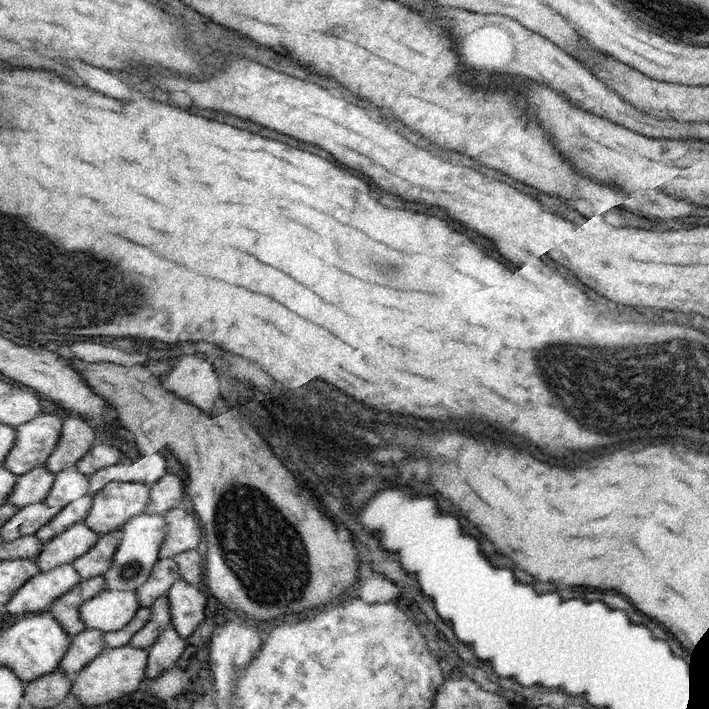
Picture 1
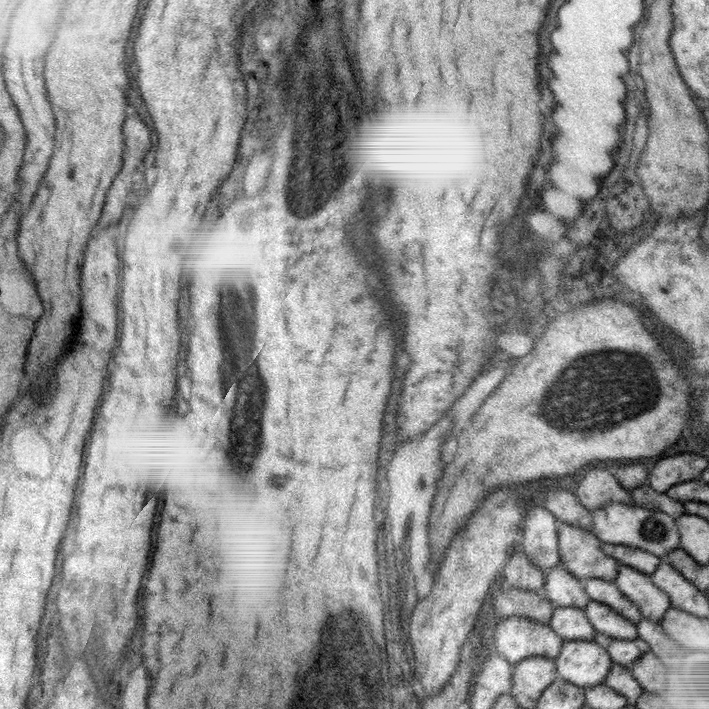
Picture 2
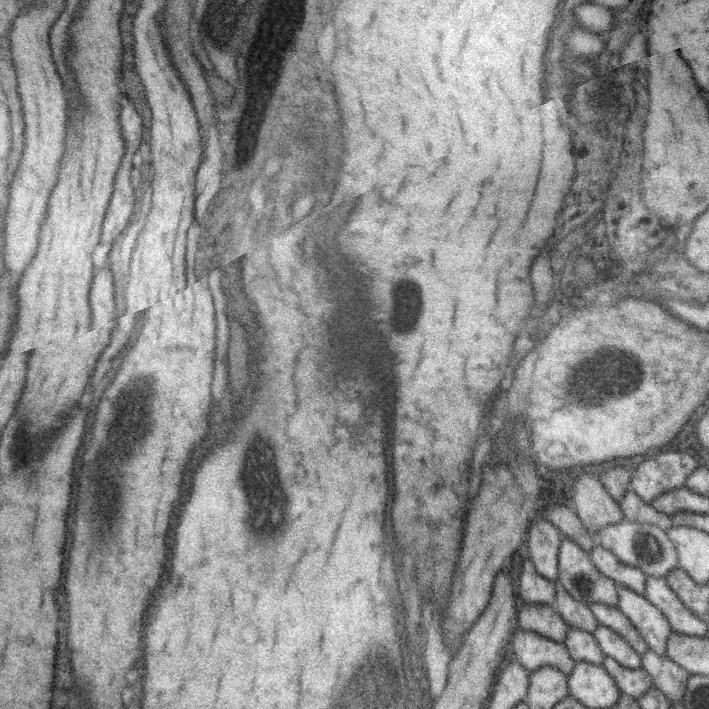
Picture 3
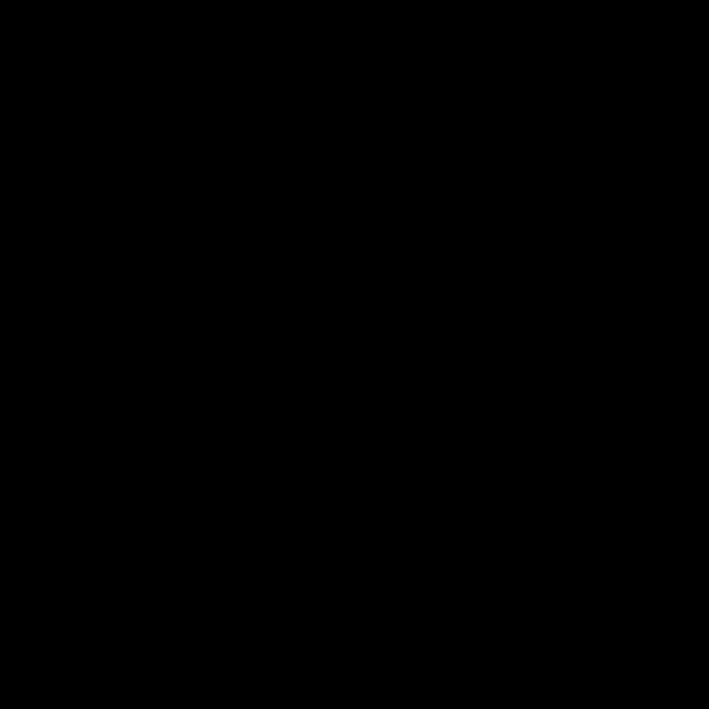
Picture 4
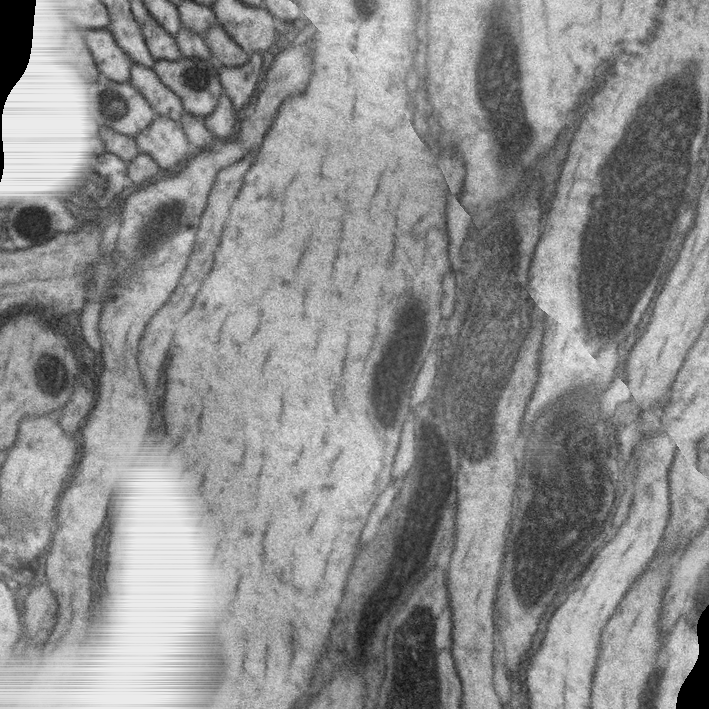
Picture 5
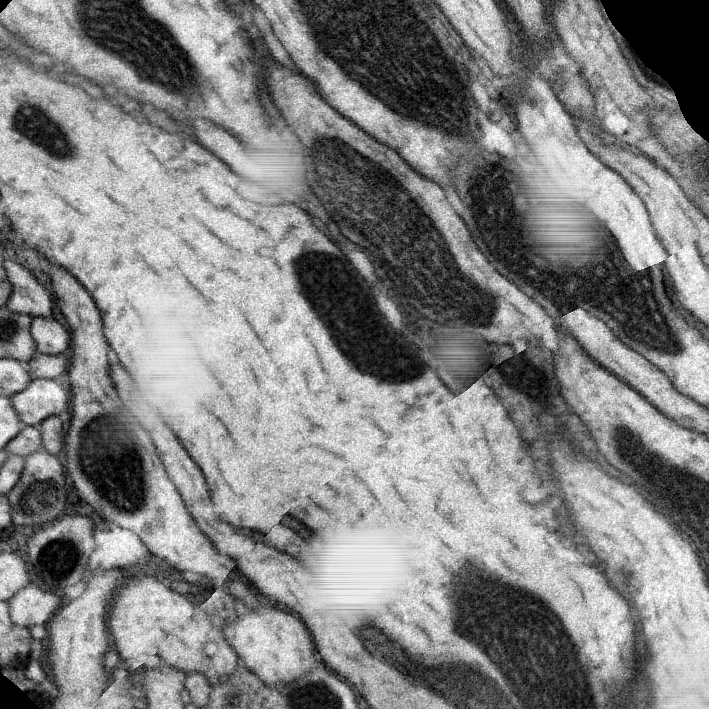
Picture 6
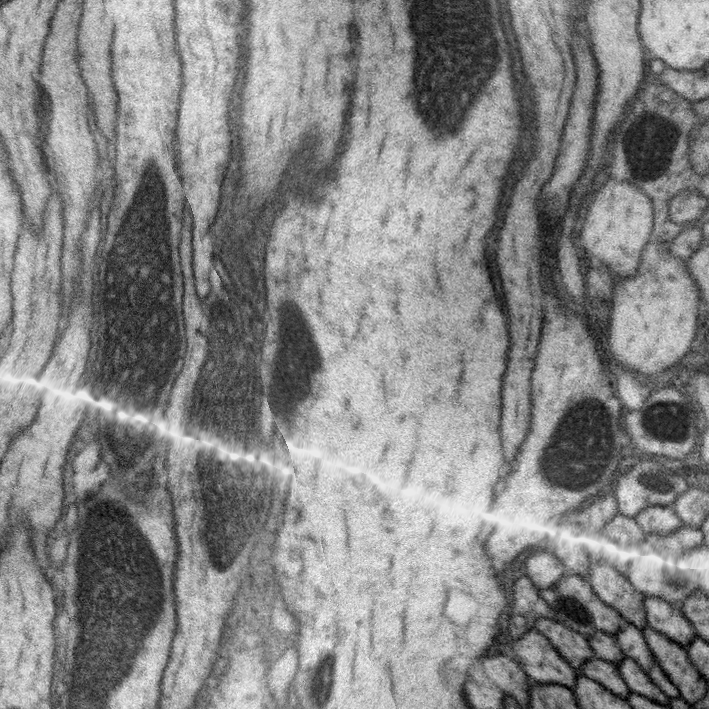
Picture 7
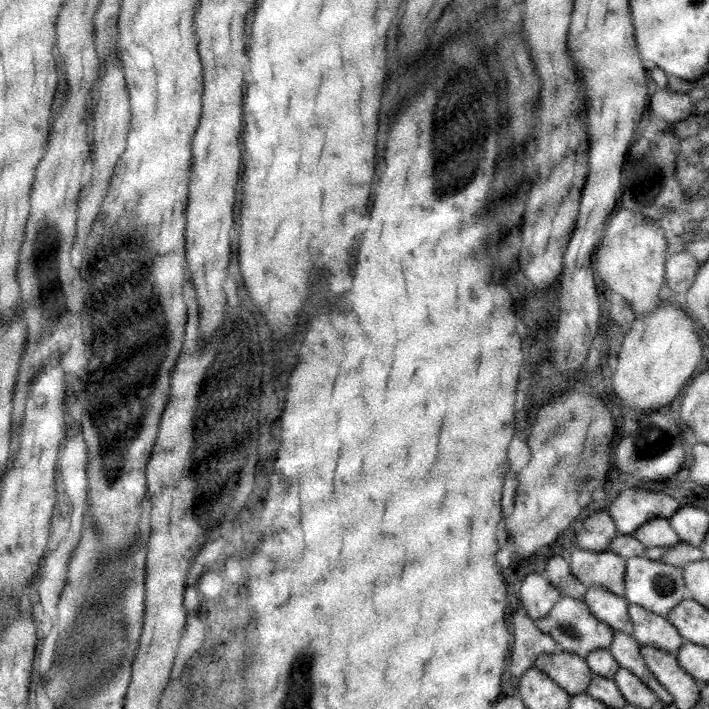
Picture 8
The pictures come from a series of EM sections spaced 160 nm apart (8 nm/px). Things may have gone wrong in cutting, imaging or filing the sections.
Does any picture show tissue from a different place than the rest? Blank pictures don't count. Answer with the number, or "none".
none

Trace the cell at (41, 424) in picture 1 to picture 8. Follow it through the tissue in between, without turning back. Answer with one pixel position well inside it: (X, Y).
(539, 694)

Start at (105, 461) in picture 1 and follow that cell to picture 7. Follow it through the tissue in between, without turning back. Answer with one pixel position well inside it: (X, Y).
(528, 605)

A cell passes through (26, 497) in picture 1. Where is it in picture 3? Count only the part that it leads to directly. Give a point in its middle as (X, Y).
(580, 646)

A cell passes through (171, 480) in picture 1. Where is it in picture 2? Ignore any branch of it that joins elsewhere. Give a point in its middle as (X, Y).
(565, 507)

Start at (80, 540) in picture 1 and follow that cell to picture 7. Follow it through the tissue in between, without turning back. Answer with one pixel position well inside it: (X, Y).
(692, 686)

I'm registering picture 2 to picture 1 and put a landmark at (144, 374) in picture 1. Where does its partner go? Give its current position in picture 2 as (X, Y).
(421, 528)

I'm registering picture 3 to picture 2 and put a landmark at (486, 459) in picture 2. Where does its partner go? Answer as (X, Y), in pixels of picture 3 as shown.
(490, 457)

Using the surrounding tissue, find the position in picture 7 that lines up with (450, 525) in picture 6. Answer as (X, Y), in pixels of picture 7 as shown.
(412, 131)

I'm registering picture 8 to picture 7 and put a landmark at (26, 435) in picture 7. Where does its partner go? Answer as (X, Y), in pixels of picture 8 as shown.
(14, 415)

